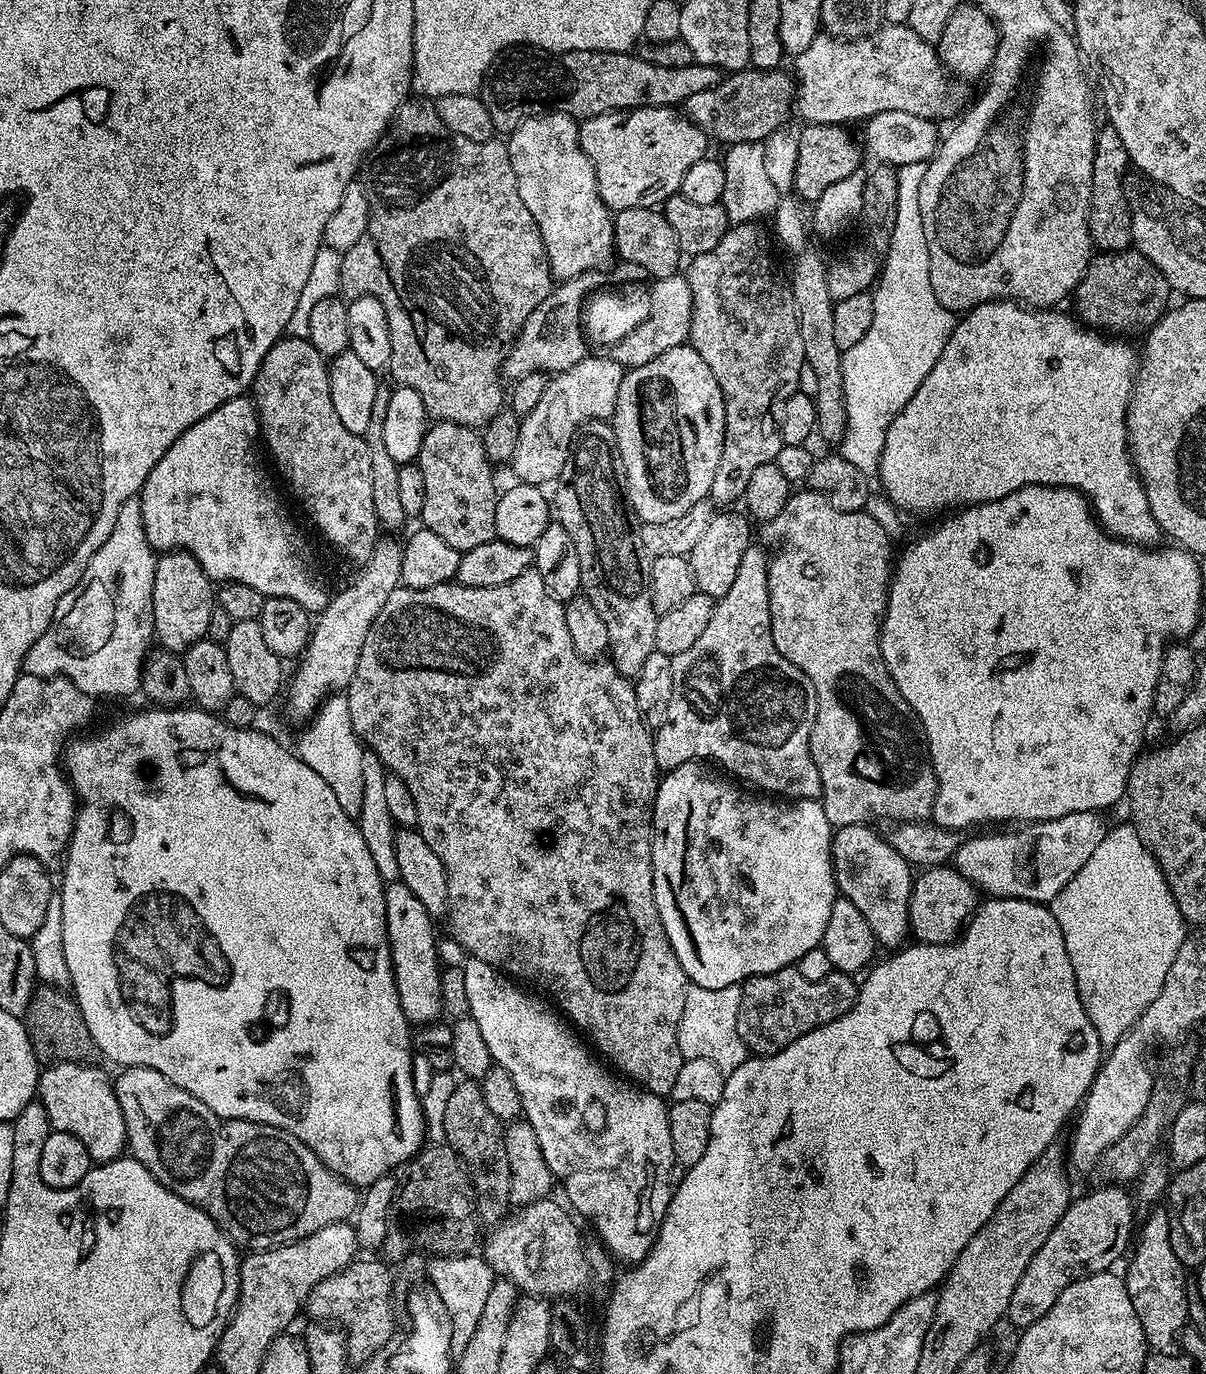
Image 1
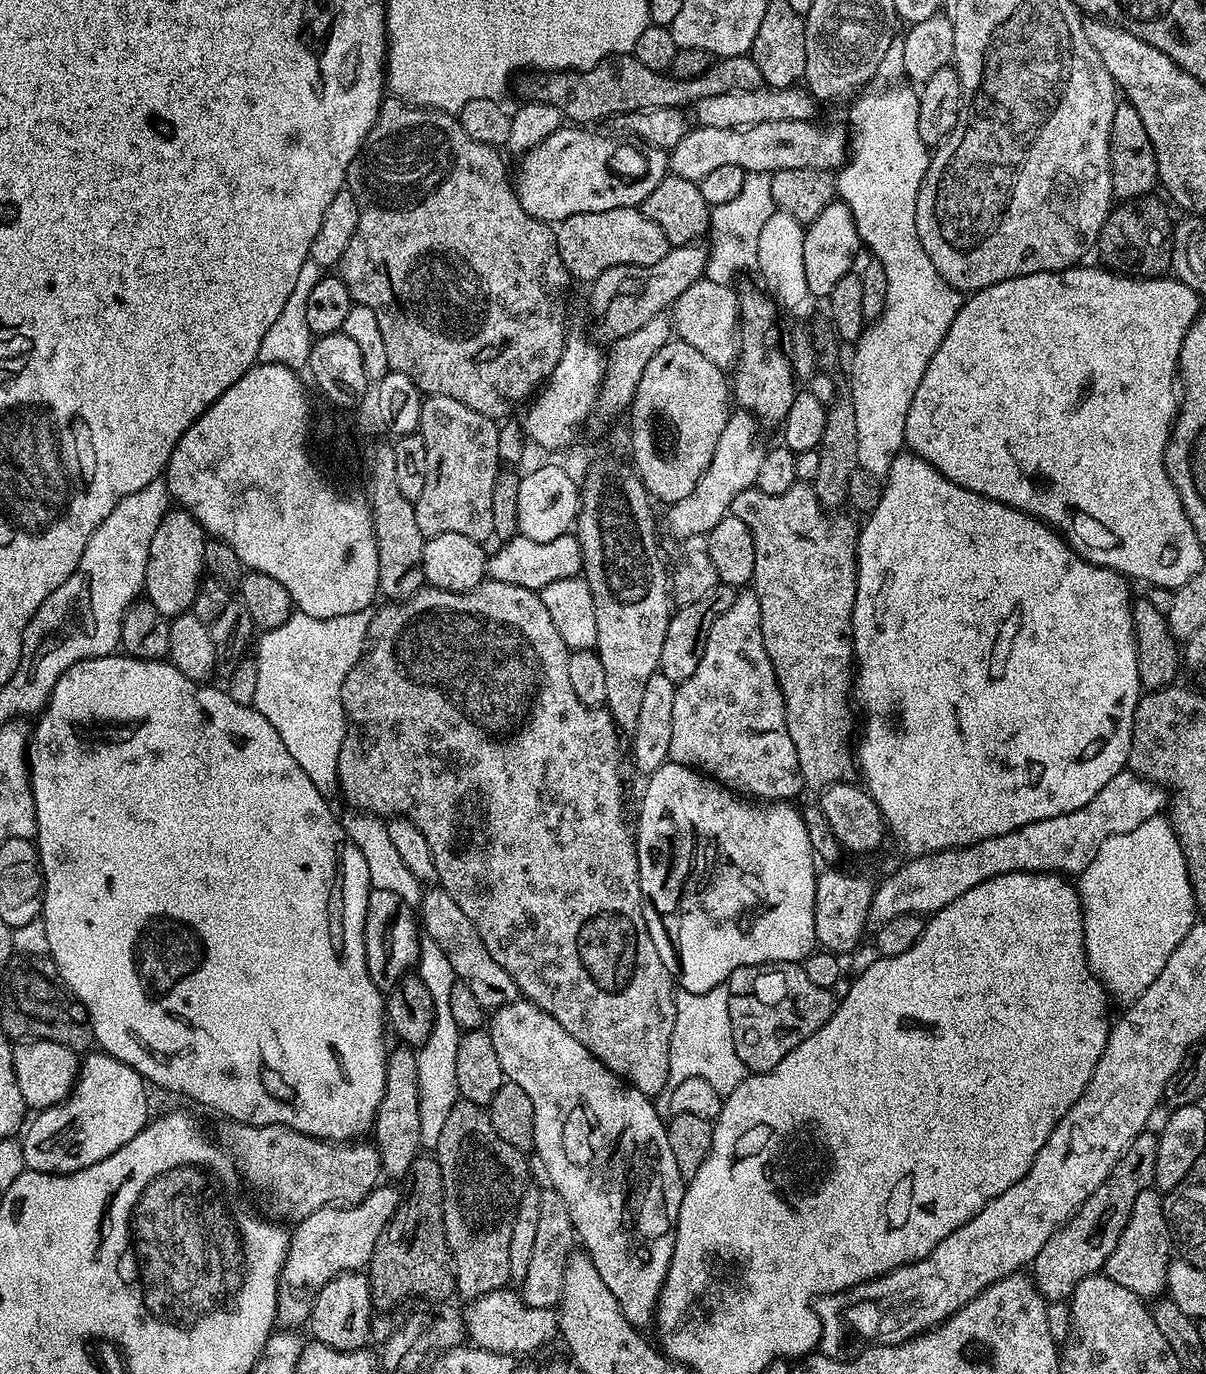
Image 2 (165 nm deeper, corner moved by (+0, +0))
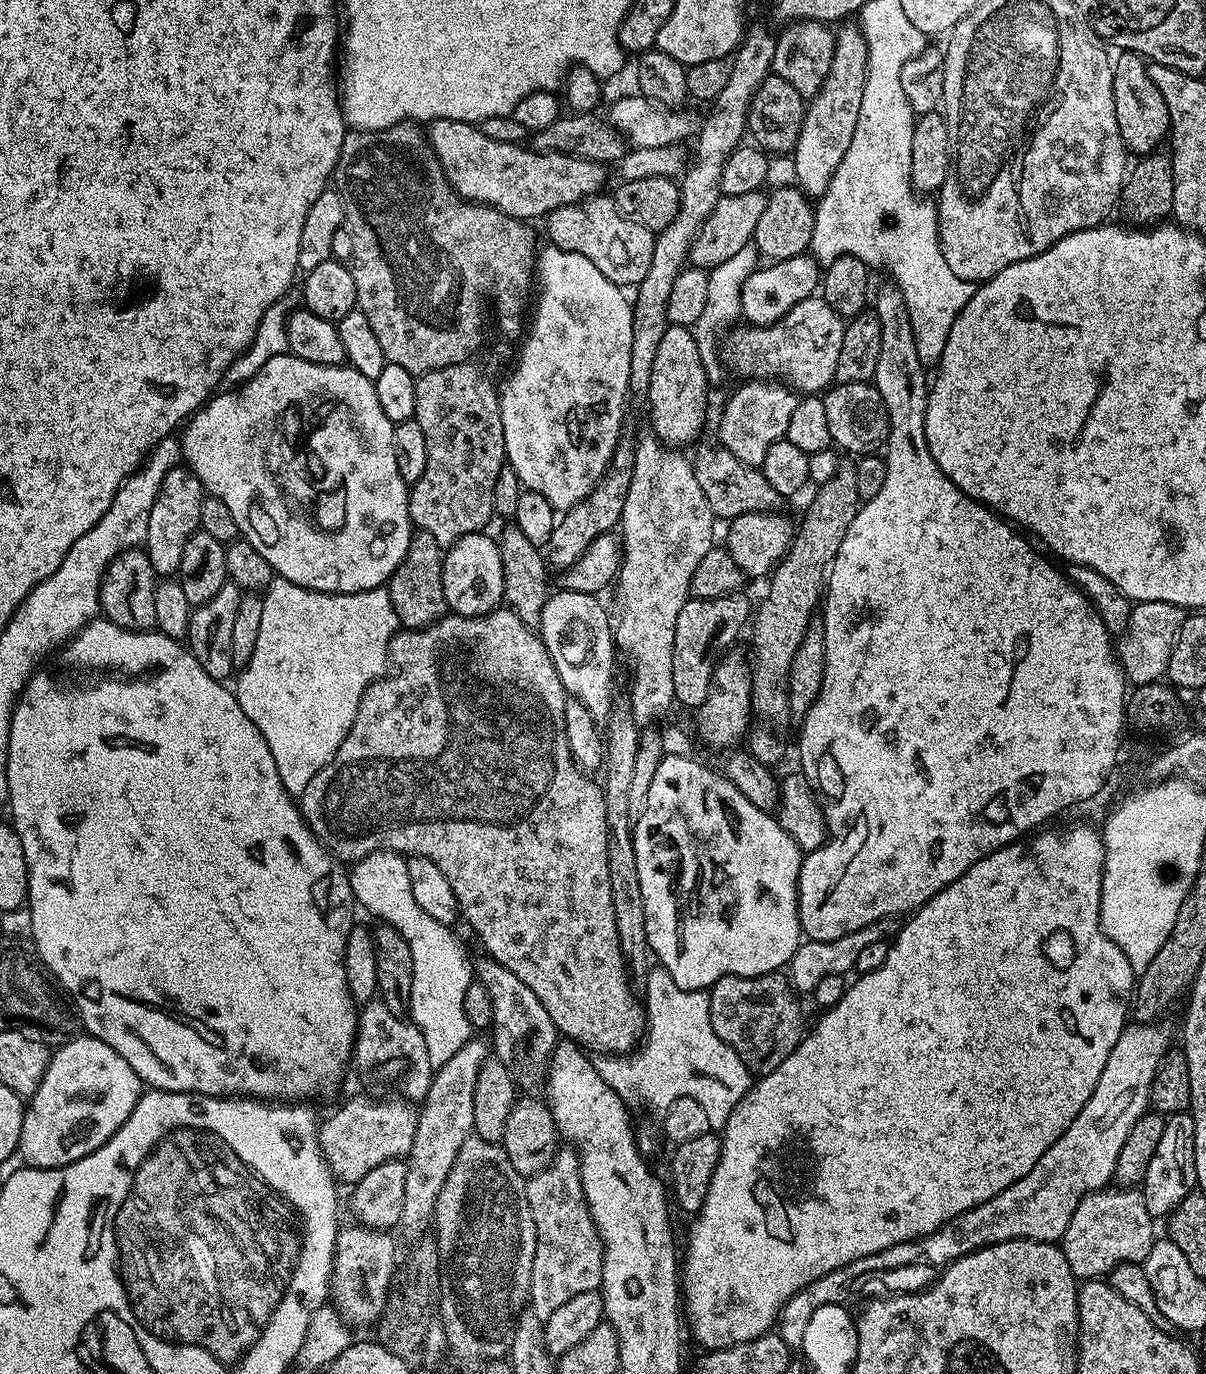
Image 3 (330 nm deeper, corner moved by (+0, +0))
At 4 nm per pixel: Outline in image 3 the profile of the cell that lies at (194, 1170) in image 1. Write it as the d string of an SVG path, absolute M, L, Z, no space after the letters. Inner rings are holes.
M352 1096L345 1102L344 1108L319 1121L320 1149L329 1170L341 1185L354 1186L366 1178L374 1166L407 1157L410 1146L414 1146L418 1108L407 1099L396 1099L400 1100L371 1100L368 1096Z

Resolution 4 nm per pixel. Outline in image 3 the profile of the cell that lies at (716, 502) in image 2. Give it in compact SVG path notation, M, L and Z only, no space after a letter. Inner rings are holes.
M752 378L744 384L724 404L724 413L720 416L720 440L719 443L730 454L734 454L743 464L753 466L763 465L766 458L766 450L774 442L785 439L790 426L790 414L794 414L794 406L798 406L801 397L793 389L783 382L773 382L768 378Z

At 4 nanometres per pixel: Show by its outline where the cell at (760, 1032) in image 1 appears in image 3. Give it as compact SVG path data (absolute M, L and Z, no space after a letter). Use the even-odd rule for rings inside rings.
M767 972L765 976L724 976L712 985L708 992L710 998L710 1022L722 1038L742 1058L749 1072L757 1077L765 1076L774 1071L782 1062L786 1062L789 1054L799 1046L802 1033L805 1031L804 1020L800 1017L800 1004L794 991L791 979L780 972Z

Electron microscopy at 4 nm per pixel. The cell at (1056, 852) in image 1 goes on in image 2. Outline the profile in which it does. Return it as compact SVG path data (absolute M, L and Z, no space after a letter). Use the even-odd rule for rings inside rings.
M1130 770L1114 774L1086 806L1078 810L1070 810L1070 814L1058 814L1054 818L1042 818L1038 822L1030 822L1018 830L1010 830L1010 834L998 834L998 838L986 838L977 844L971 844L965 848L951 848L941 852L931 852L925 856L914 856L905 859L901 868L896 868L881 884L875 885L870 910L868 911L868 923L873 929L878 929L886 922L890 922L899 916L920 916L942 910L954 898L966 894L978 882L986 882L990 878L998 878L998 874L1010 874L1011 872L1054 872L1057 874L1079 874L1094 862L1094 854L1098 854L1098 846L1106 842L1114 834L1126 834L1126 830L1134 830L1146 822L1146 818L1154 818L1161 815L1166 808L1166 792L1159 784L1151 784L1140 776L1135 776Z

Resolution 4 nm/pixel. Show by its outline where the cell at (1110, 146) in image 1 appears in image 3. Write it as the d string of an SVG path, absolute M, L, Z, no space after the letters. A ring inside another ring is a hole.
M1121 51L1115 57L1112 73L1114 74L1114 114L1118 118L1118 130L1122 134L1124 147L1137 157L1147 156L1148 153L1157 151L1161 147L1160 142L1163 138L1165 141L1172 127L1166 98L1162 98L1158 86L1154 86L1144 57L1136 52Z

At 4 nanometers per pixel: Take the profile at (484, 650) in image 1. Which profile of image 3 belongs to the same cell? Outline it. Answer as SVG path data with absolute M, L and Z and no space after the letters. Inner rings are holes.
M501 606L494 612L486 613L485 616L446 614L441 620L435 620L433 624L429 624L427 628L401 630L388 643L388 662L390 671L387 675L376 680L364 692L364 697L358 708L358 714L346 734L342 746L338 746L338 750L329 764L322 770L318 770L318 774L314 774L314 778L310 778L310 786L306 786L306 790L298 798L298 807L300 813L304 815L304 820L308 823L308 829L341 862L349 862L348 860L359 862L366 859L374 851L386 850L407 854L408 856L425 856L426 858L430 858L430 862L434 862L434 866L438 866L438 870L442 870L442 874L446 874L446 879L450 881L450 886L454 889L454 898L458 898L460 915L465 921L468 919L469 926L476 931L476 936L480 939L481 946L488 951L485 953L491 959L498 961L506 970L518 974L518 978L522 978L522 982L526 982L526 986L530 986L530 990L534 990L538 1002L542 1002L542 1006L546 1006L546 1014L550 1014L550 1022L554 1022L557 1033L561 1037L567 1038L569 1041L575 1042L585 1049L591 1050L591 1048L597 1048L598 1051L604 1052L600 1054L611 1054L616 1058L623 1057L623 1052L629 1051L628 1053L631 1053L641 1043L642 1037L645 1035L646 1008L641 1001L640 1004L636 1001L636 996L632 993L634 984L630 979L628 966L625 964L624 955L622 954L622 946L618 940L618 922L614 922L614 901L610 899L610 862L608 861L608 827L606 826L604 790L597 781L596 784L592 781L595 779L589 778L585 773L580 771L580 767L576 765L574 758L570 754L567 741L563 738L558 739L558 730L563 729L564 726L566 693L562 682L558 678L558 674L554 670L554 662L550 658L546 646L540 641L539 635L533 629L527 628L522 622L522 618L518 618L518 614L514 614L511 608L507 606Z

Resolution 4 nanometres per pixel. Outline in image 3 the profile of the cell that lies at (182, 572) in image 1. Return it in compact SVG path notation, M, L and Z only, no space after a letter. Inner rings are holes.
M186 466L171 468L158 490L158 498L154 498L154 506L150 510L150 526L146 526L146 538L142 545L148 553L157 577L172 578L180 571L182 550L186 550L186 542L197 532L200 526L200 507L206 493L202 482Z

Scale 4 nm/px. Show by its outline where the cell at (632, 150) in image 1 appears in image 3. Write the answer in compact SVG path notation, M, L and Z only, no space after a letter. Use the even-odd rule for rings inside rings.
M433 120L427 125L426 135L450 186L462 199L470 200L473 204L488 204L516 220L528 222L533 219L531 216L544 218L548 213L558 210L558 206L587 200L603 189L600 187L608 176L609 169L597 160L583 160L561 152L537 152L532 146L524 148L523 143L494 142L494 138L486 138L477 125L461 120Z

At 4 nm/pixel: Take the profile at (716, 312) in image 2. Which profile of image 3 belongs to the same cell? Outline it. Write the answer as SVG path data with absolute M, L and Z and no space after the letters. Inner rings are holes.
M819 295L800 300L778 322L767 324L764 328L755 326L733 327L732 341L726 348L726 360L740 378L775 378L800 394L820 394L833 383L838 354L842 350L842 334L844 333L845 317L832 309Z

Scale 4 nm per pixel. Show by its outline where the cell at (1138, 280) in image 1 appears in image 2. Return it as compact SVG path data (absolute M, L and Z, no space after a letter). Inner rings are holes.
M1156 194L1117 203L1109 211L1096 239L1095 251L1100 252L1099 263L1111 271L1137 278L1167 277L1172 266L1174 220L1168 217L1169 205L1165 204Z

